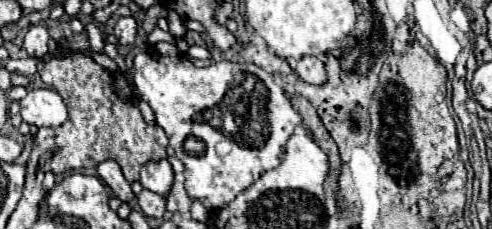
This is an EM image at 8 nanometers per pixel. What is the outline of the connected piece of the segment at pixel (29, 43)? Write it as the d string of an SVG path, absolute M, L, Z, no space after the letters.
M31 25L29 31L23 37L23 49L29 53L29 57L43 57L47 53L47 41L49 33L43 25Z

